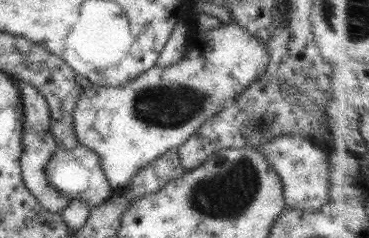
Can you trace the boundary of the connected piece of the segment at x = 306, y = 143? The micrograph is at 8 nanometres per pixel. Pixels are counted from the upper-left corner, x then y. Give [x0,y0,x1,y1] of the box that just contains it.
[259,134,333,210]

